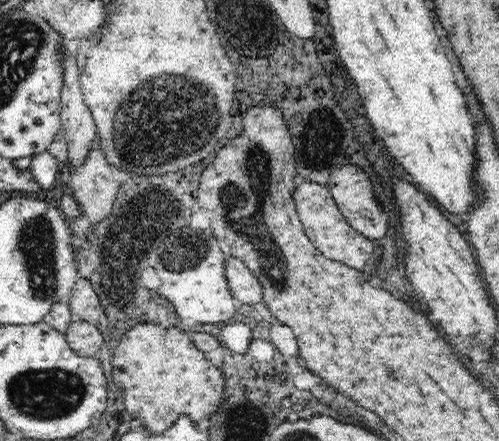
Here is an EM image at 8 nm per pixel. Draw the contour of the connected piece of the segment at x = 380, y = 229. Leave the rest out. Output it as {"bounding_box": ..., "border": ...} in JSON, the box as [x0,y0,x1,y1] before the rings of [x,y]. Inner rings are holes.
{"bounding_box":[325,165,389,243],"border":[[[357,165],[339,167],[339,169],[331,171],[329,181],[325,185],[328,186],[331,197],[337,202],[337,206],[339,206],[343,218],[347,220],[347,224],[351,225],[354,230],[359,231],[359,234],[363,234],[366,239],[371,239],[375,243],[385,238],[387,231],[389,231],[389,217],[381,204],[377,202],[375,193],[373,193],[373,183],[363,169],[359,169]]]}

